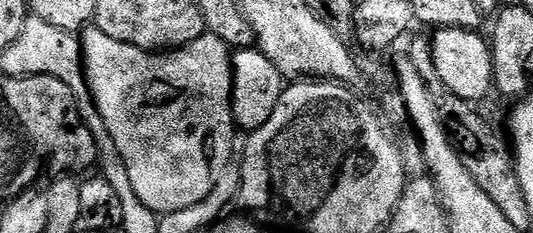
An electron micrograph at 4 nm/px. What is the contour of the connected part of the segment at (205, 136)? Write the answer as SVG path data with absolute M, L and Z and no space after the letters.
M88 26L83 29L82 32L82 49L83 49L83 69L84 74L87 77L87 85L90 89L91 99L95 101L96 108L100 111L102 118L105 120L105 126L108 127L109 134L111 134L114 138L114 142L117 143L117 148L120 151L122 158L125 160L126 170L129 171L130 182L133 183L133 188L137 192L138 198L151 210L157 214L177 214L179 212L184 211L187 208L194 208L200 201L205 200L209 194L212 193L213 185L217 180L217 173L214 171L212 173L212 168L216 168L215 170L223 170L228 167L230 163L230 157L228 155L232 152L232 128L234 129L234 119L233 119L233 105L230 101L233 99L233 57L230 55L229 45L225 44L223 40L218 36L213 36L211 34L205 34L203 36L199 36L197 40L195 40L192 44L185 44L184 47L178 48L175 50L165 51L163 54L153 54L151 51L145 50L143 48L135 48L133 44L123 44L121 40L115 40L110 36L110 34L106 34L100 28L95 26Z

